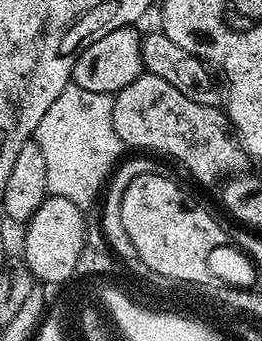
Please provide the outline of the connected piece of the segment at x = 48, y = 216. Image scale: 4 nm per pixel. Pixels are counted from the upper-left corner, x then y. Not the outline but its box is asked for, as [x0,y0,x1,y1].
[22,198,86,282]

